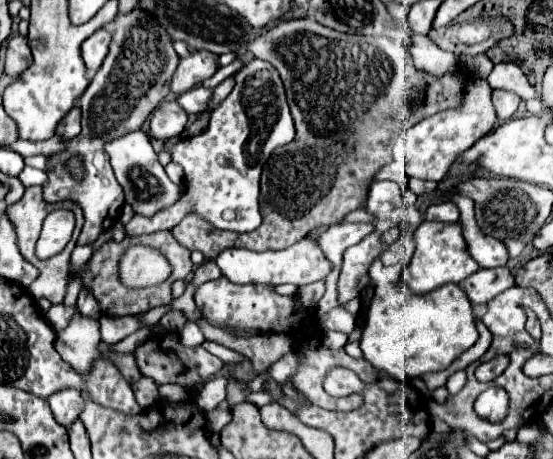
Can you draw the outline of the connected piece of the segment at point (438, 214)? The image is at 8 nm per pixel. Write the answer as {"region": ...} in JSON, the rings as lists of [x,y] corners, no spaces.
{"region":[[[440,202],[440,204],[430,204],[426,210],[426,220],[442,220],[442,222],[458,222],[460,214],[456,204],[452,202]]]}

